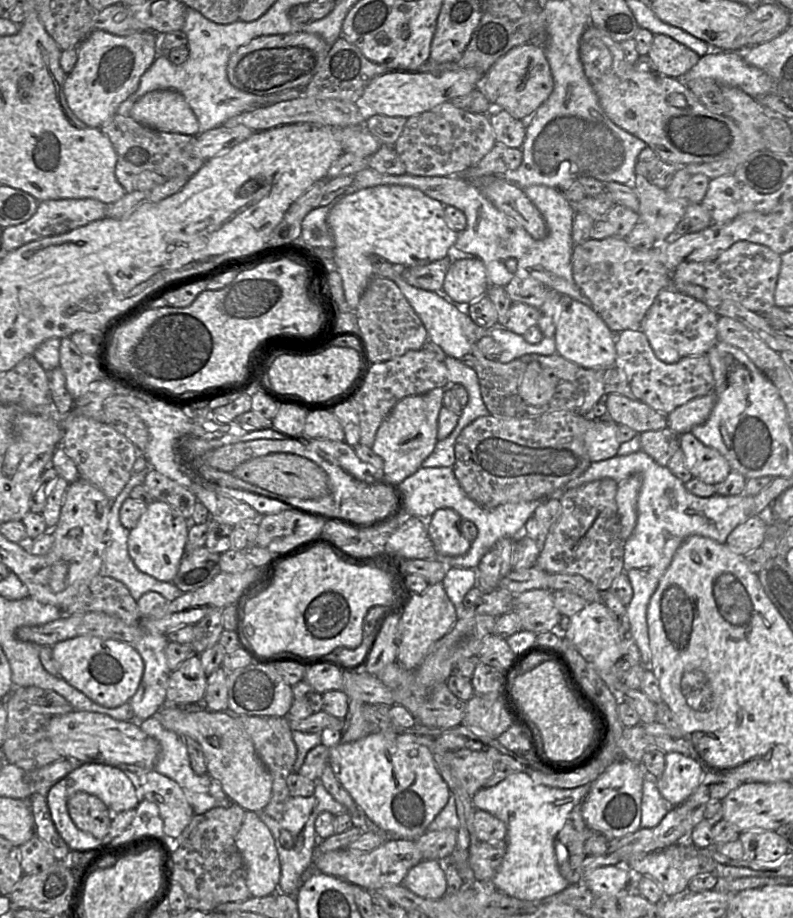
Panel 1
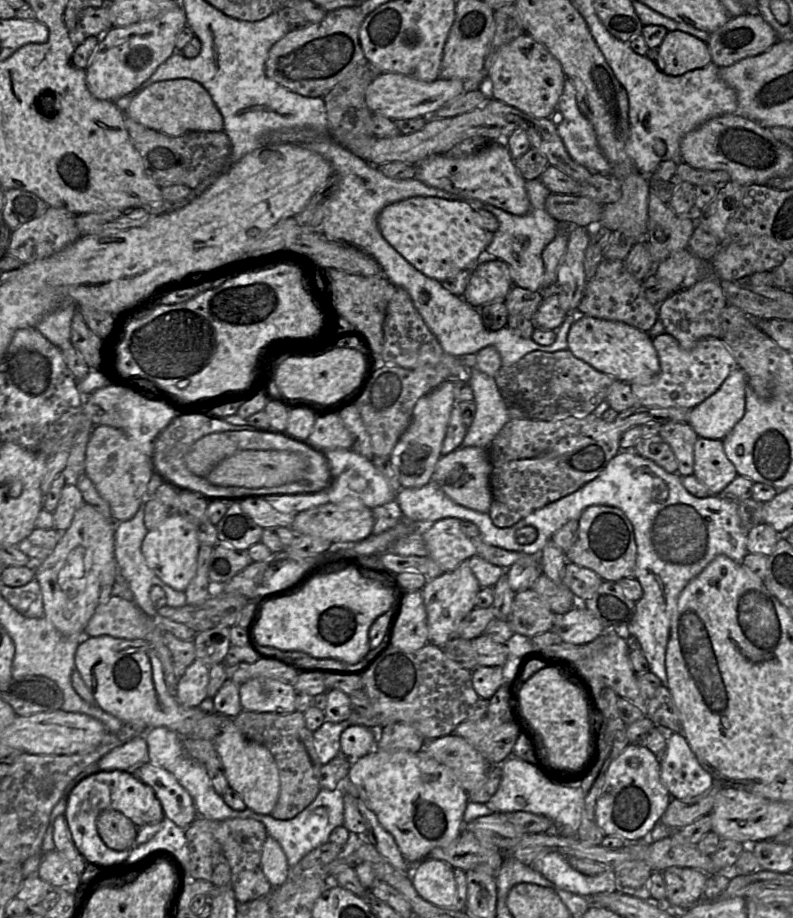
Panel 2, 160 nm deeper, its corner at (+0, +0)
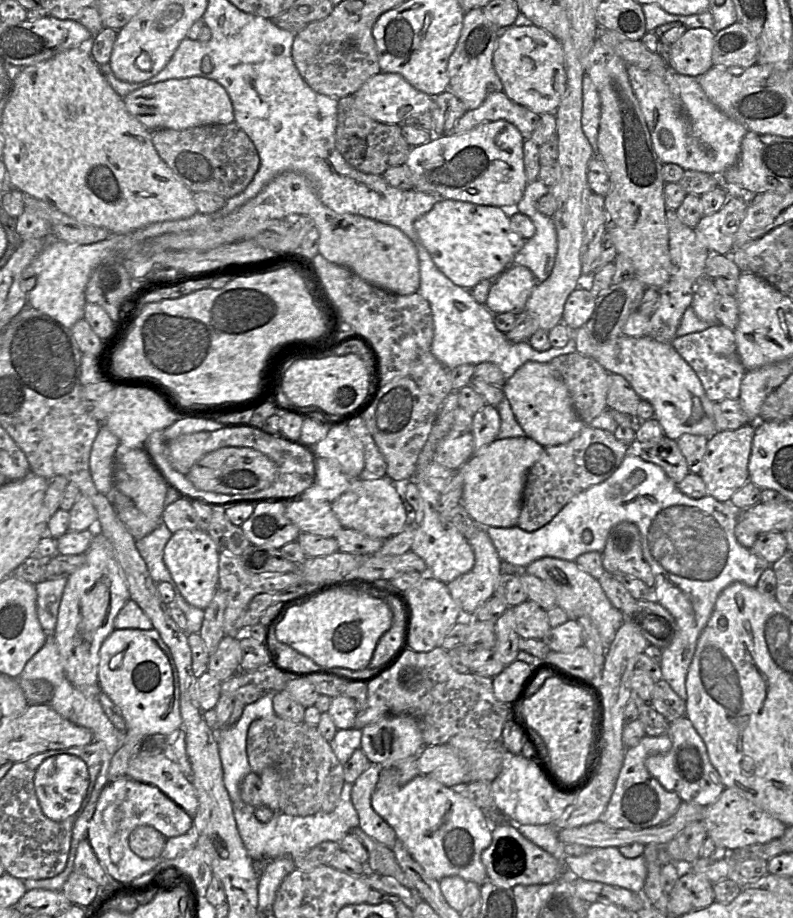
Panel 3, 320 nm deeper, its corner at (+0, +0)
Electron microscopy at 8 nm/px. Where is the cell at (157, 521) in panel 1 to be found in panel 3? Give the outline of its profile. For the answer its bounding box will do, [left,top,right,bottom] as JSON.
[163,529,219,610]

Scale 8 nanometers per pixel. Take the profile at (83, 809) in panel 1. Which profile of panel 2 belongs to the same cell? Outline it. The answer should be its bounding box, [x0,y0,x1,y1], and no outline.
[96,810,138,851]

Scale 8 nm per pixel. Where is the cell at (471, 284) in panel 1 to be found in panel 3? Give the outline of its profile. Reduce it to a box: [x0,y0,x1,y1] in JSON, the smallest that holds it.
[485,264,539,314]

